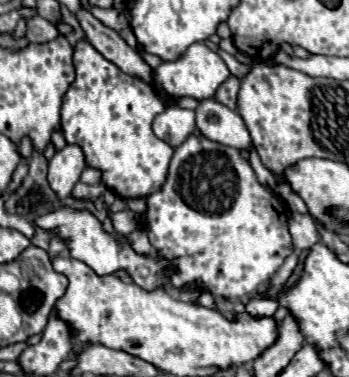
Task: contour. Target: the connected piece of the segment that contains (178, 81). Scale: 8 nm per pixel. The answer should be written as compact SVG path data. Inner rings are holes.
M194 43L188 51L170 63L162 63L154 69L154 85L160 91L166 91L172 97L192 97L192 99L210 99L216 95L216 89L230 77L230 69L218 53L214 53L206 43Z

